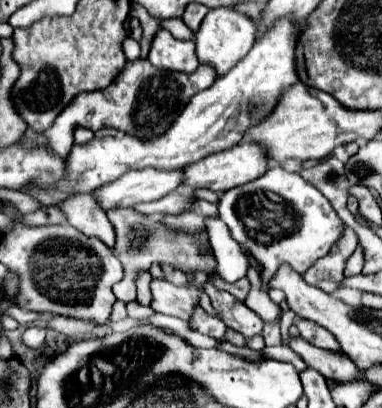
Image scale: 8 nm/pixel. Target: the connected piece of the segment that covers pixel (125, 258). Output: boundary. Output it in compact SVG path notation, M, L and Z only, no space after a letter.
M113 208L107 212L107 218L111 220L111 224L115 226L117 232L117 244L115 244L115 254L117 258L123 262L125 268L125 278L113 286L113 294L117 296L117 300L121 302L133 302L135 300L135 274L137 270L149 270L149 266L153 262L159 264L171 264L187 274L203 270L209 276L215 274L215 256L213 254L201 254L199 244L207 242L207 232L199 234L199 236L185 236L185 234L175 234L169 232L161 222L157 220L149 220L143 214L137 214L131 208Z

